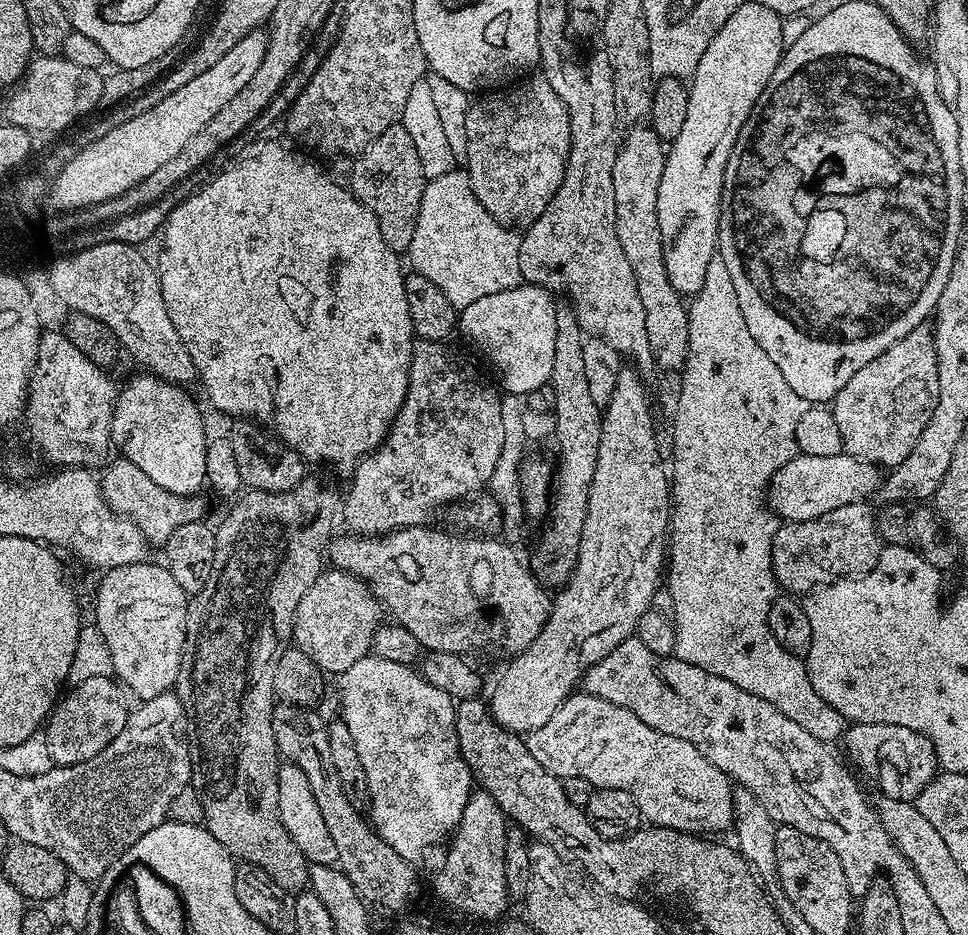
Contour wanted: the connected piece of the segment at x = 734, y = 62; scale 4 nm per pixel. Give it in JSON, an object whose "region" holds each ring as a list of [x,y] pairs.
{"region":[[[758,2],[738,6],[738,10],[734,10],[734,14],[726,18],[726,26],[722,26],[718,34],[714,34],[714,42],[706,46],[706,54],[702,54],[698,70],[690,77],[690,107],[686,109],[686,122],[682,125],[678,138],[671,141],[667,149],[662,182],[658,182],[658,230],[662,234],[666,274],[670,278],[670,286],[674,286],[674,290],[680,293],[681,297],[691,298],[698,290],[702,290],[702,282],[706,282],[706,266],[710,266],[710,258],[717,255],[720,238],[720,195],[724,189],[726,162],[742,126],[748,121],[748,116],[784,56],[784,24],[782,17],[770,10],[770,6],[762,6]]]}

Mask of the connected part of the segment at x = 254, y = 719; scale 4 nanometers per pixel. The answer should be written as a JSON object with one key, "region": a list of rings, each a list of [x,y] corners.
{"region":[[[305,478],[301,480],[298,486],[294,486],[290,490],[285,492],[253,492],[251,490],[245,491],[243,495],[235,501],[236,505],[228,512],[228,517],[221,522],[220,526],[215,529],[216,533],[216,549],[214,550],[214,562],[213,569],[210,573],[210,580],[206,583],[206,586],[202,591],[191,597],[188,606],[188,617],[186,618],[186,634],[184,635],[184,653],[182,654],[182,662],[180,663],[180,669],[178,670],[178,678],[176,679],[175,693],[179,696],[180,701],[184,704],[185,713],[190,717],[190,728],[191,731],[196,731],[196,744],[194,740],[194,748],[198,753],[198,763],[194,768],[194,787],[200,794],[202,802],[202,810],[204,811],[203,827],[207,828],[210,834],[214,834],[214,838],[218,838],[218,842],[222,842],[222,846],[234,857],[237,861],[245,864],[253,864],[256,867],[261,867],[266,874],[270,874],[270,878],[274,882],[278,882],[278,885],[282,886],[283,890],[286,890],[293,894],[299,894],[309,887],[308,882],[308,870],[309,863],[305,856],[302,854],[302,850],[298,850],[298,846],[294,846],[294,838],[290,838],[290,834],[286,830],[286,826],[282,826],[280,821],[280,811],[278,810],[278,778],[276,777],[278,771],[278,753],[276,751],[276,739],[274,738],[274,726],[272,725],[272,709],[274,707],[274,693],[275,693],[275,667],[278,666],[278,660],[282,658],[282,654],[286,645],[292,640],[292,623],[296,617],[296,611],[298,610],[298,602],[302,602],[302,594],[306,594],[306,590],[310,590],[310,586],[314,586],[314,582],[318,579],[322,569],[326,564],[326,545],[333,539],[334,531],[332,532],[332,519],[337,519],[338,516],[338,496],[331,492],[324,484],[315,484],[311,478]]]}

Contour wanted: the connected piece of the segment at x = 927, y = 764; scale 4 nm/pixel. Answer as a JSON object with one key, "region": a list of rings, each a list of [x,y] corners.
{"region":[[[852,724],[842,737],[843,744],[848,751],[847,759],[852,759],[866,775],[873,776],[883,795],[895,800],[915,802],[918,794],[938,775],[936,751],[930,738],[906,726]]]}

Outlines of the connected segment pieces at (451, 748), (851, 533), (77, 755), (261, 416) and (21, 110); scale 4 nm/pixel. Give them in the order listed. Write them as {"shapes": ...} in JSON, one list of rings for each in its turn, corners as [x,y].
{"shapes":[[[[371,654],[363,656],[350,670],[339,673],[342,719],[350,726],[350,735],[358,750],[358,758],[366,770],[367,803],[372,804],[370,823],[402,858],[417,862],[435,844],[443,845],[456,831],[462,812],[474,791],[472,771],[462,758],[456,733],[456,705],[450,694],[430,686],[415,667],[390,662]]],[[[861,502],[838,506],[838,510],[830,510],[830,514],[822,514],[822,518],[781,523],[778,534],[774,534],[772,539],[772,573],[776,575],[777,585],[788,594],[807,594],[823,588],[826,584],[864,576],[874,570],[880,562],[882,537],[876,526],[876,512],[870,505],[871,503]]],[[[112,676],[86,678],[86,682],[75,685],[71,690],[61,695],[46,721],[48,749],[56,766],[86,762],[94,758],[94,754],[106,750],[106,746],[122,734],[130,711],[129,705],[124,705],[125,689]]],[[[272,138],[247,144],[228,167],[215,173],[210,183],[201,186],[170,214],[162,229],[164,241],[160,244],[160,264],[158,260],[162,302],[166,302],[166,314],[170,314],[170,322],[174,322],[182,346],[186,346],[194,362],[199,383],[204,383],[204,392],[218,411],[228,416],[240,416],[236,418],[251,418],[267,426],[305,461],[325,460],[332,464],[338,475],[348,478],[355,472],[356,465],[388,437],[406,398],[414,347],[404,285],[406,272],[400,269],[398,253],[386,246],[376,215],[351,190],[331,180],[327,171],[316,165],[319,163],[315,159],[299,151],[291,152],[286,145],[268,139]]],[[[37,55],[29,61],[19,82],[7,93],[3,119],[34,134],[60,132],[101,105],[104,79],[97,68],[75,65],[59,55]]]]}

